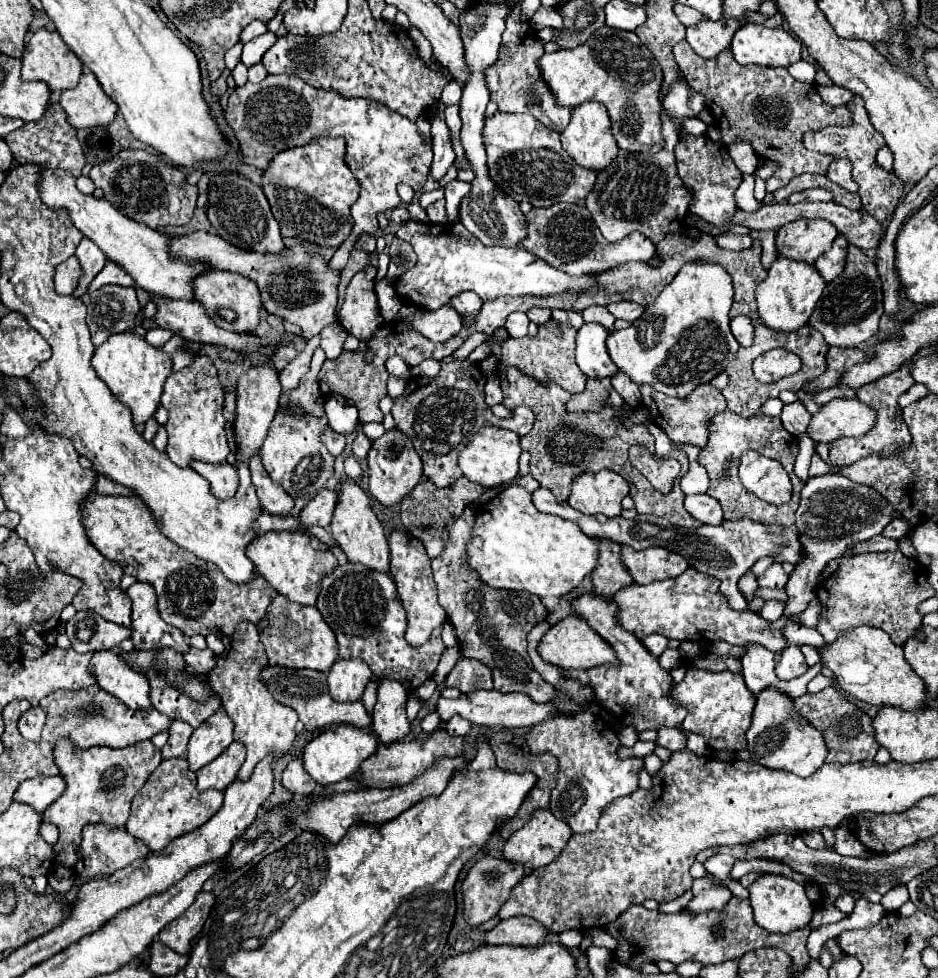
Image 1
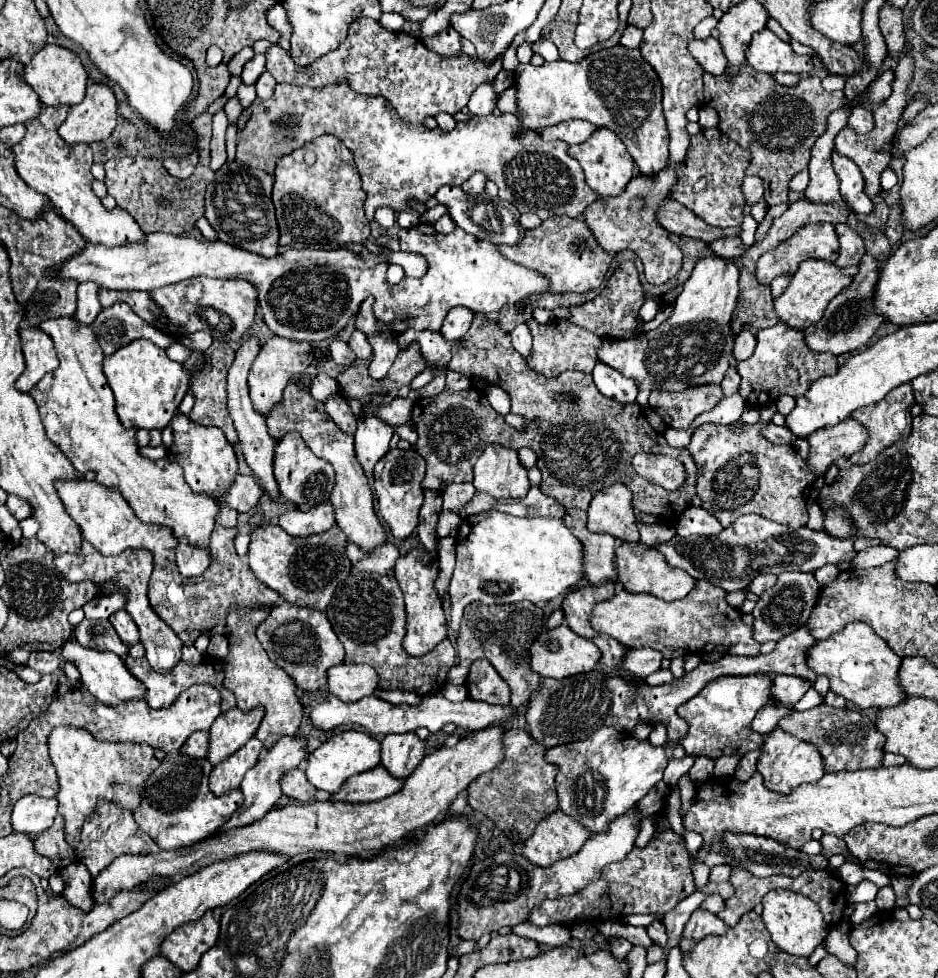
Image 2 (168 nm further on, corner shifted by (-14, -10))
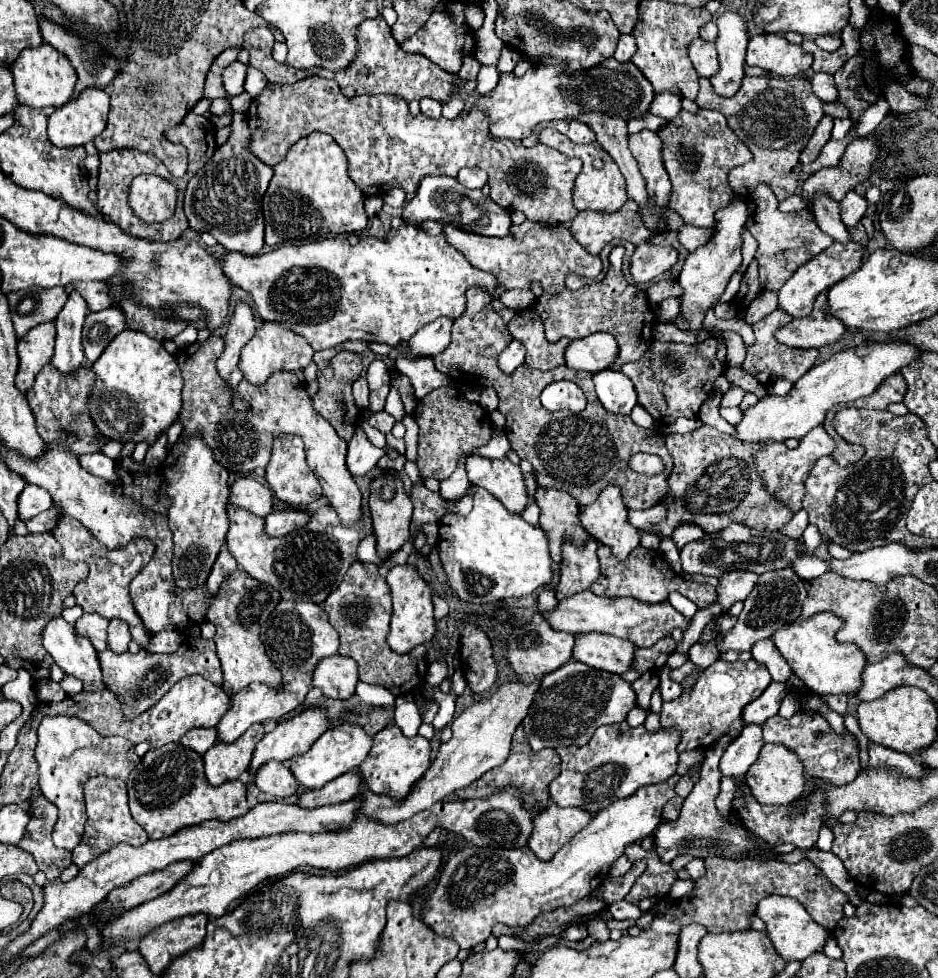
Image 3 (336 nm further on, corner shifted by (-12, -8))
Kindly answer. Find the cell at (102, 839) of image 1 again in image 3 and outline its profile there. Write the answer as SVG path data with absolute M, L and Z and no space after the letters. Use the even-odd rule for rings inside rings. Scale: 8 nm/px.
M95 776L85 782L85 802L87 802L87 824L85 834L79 842L79 846L73 850L73 864L77 868L83 868L87 862L97 858L99 854L107 852L109 848L127 842L131 846L141 846L149 838L141 826L133 820L127 804L127 790L125 782L121 778L109 778L109 776Z

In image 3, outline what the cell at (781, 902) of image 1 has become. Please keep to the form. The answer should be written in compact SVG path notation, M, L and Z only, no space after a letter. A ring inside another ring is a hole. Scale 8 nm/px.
M767 896L767 898L763 898L757 904L757 916L767 924L767 934L771 938L777 954L785 962L805 960L809 954L819 952L825 946L827 938L829 938L829 932L823 926L819 926L805 912L805 908L799 902L793 902L791 898L785 898L785 896Z

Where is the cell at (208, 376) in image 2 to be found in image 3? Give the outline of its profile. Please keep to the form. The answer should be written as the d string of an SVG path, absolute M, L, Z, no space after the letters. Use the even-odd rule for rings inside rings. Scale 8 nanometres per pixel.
M211 334L205 342L189 344L177 350L175 354L185 380L183 410L179 414L183 432L179 440L187 442L189 436L201 434L203 442L213 450L213 458L223 468L227 468L233 474L245 474L253 472L255 468L267 466L271 458L271 442L275 436L299 434L305 442L307 464L321 482L325 498L345 524L357 522L361 514L361 492L345 466L347 442L341 440L333 426L313 410L311 398L305 392L303 382L299 382L299 378L293 372L277 372L261 386L255 386L249 380L241 380L237 390L233 392L215 368L215 362L223 350L223 339ZM233 396L247 402L249 410L237 412L233 408Z

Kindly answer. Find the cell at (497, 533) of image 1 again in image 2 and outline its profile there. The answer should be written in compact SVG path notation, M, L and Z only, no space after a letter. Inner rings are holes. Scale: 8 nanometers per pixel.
M489 510L469 516L459 526L457 564L449 582L451 632L459 636L463 608L471 602L513 604L521 600L551 602L585 578L583 544L569 532L563 520L517 518Z

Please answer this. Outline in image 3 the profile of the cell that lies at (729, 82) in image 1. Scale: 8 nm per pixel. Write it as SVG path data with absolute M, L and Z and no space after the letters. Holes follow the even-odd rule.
M745 76L741 90L733 98L721 98L713 94L711 82L699 78L699 94L695 98L699 108L721 112L729 126L735 130L739 140L751 150L751 162L729 170L729 188L737 196L749 196L757 184L765 182L777 196L785 200L795 194L799 180L783 180L799 164L799 154L813 130L823 118L823 102L813 94L811 82L803 78L781 78L781 76Z

